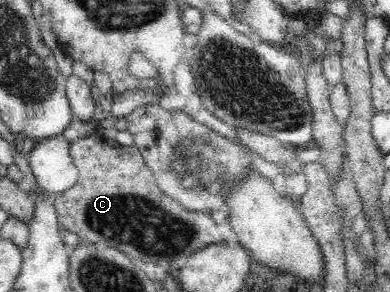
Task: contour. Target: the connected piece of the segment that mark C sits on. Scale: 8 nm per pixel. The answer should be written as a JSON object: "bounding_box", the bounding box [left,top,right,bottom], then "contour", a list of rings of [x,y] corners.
{"bounding_box":[53,134,225,268],"contour":[[[95,134],[79,138],[70,143],[69,148],[79,166],[78,178],[75,185],[53,196],[60,229],[73,231],[82,241],[118,249],[139,265],[152,262],[165,268],[171,268],[171,263],[177,257],[189,257],[194,251],[207,245],[225,242],[217,224],[208,213],[187,210],[173,197],[163,193],[155,183],[155,174],[145,164],[136,145],[125,147],[118,141]]]}

